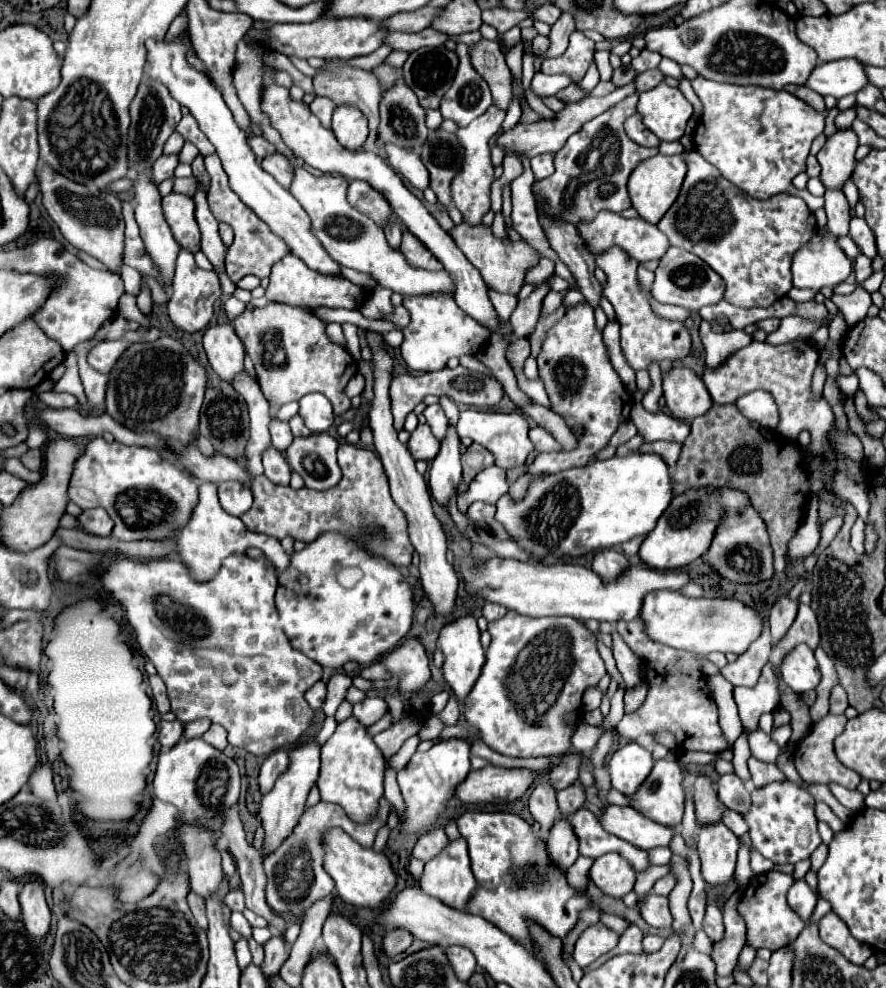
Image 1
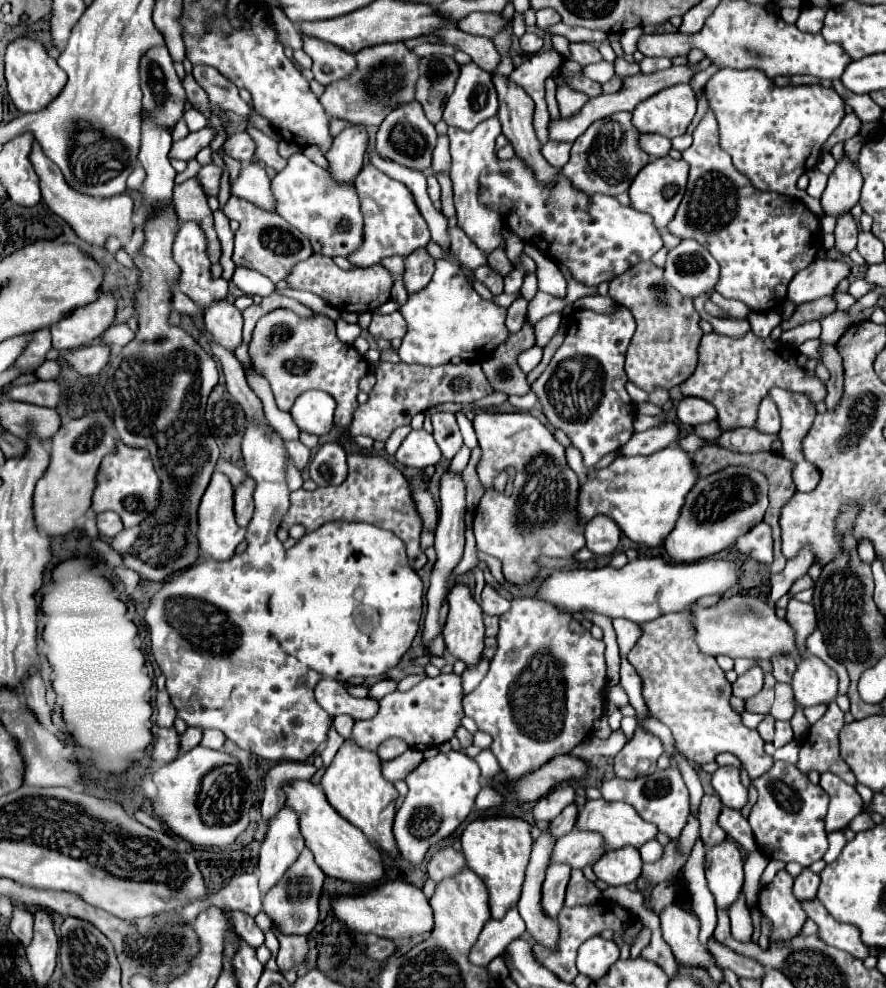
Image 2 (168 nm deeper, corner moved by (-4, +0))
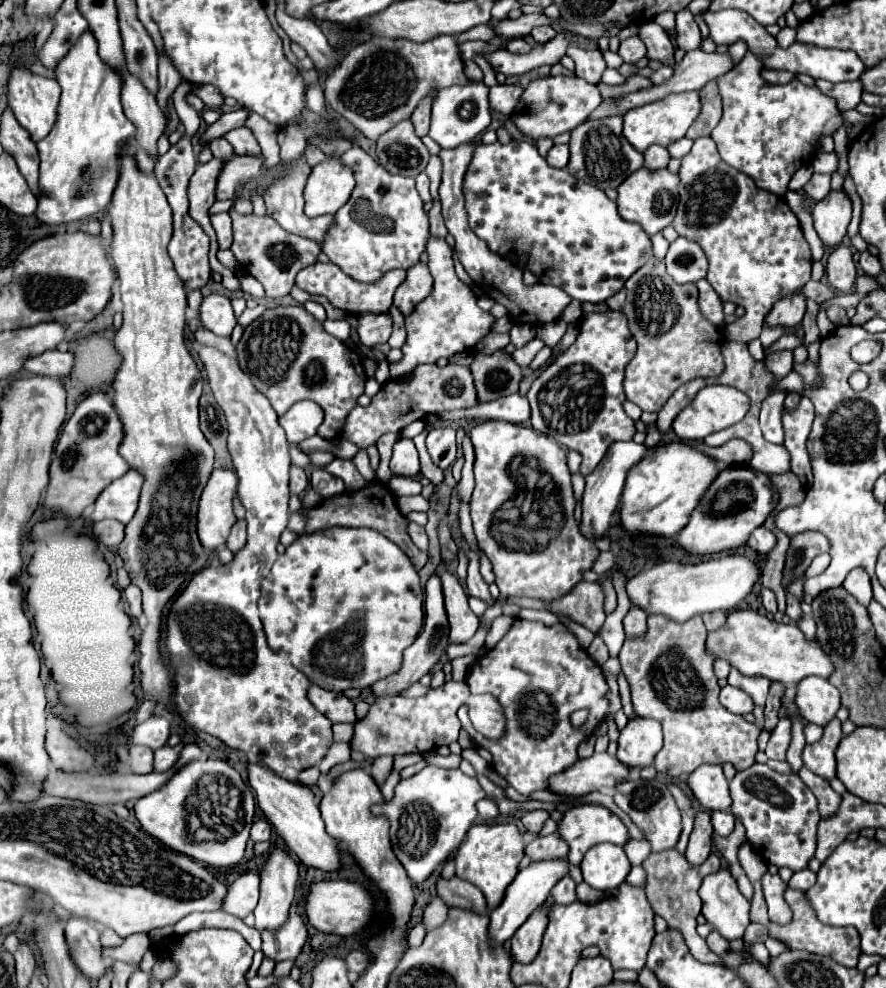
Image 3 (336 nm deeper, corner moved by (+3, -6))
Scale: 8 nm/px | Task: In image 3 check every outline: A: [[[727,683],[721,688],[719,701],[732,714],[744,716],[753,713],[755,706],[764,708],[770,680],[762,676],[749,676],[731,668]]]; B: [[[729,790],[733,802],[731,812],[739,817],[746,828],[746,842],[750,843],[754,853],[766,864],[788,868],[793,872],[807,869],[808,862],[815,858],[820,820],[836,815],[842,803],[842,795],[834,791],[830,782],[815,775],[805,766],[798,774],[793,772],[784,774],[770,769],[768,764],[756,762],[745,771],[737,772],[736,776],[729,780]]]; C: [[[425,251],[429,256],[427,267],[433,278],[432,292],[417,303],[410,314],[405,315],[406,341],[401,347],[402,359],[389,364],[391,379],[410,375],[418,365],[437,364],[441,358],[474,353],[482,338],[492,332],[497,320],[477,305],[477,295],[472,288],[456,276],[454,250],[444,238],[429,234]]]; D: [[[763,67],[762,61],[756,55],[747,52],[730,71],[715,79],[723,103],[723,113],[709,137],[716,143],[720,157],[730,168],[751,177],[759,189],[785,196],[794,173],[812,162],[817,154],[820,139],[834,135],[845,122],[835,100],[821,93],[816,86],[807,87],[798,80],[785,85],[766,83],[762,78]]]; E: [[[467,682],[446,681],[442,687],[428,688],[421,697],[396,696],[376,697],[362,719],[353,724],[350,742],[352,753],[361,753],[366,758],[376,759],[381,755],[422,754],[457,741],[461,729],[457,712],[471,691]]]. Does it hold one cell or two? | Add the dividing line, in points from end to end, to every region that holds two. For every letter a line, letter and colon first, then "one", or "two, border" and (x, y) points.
A: two, border (728, 684), (742, 689), (753, 700), (755, 705)
B: two, border (798, 774), (817, 801), (818, 814), (821, 818)
C: one
D: one
E: one

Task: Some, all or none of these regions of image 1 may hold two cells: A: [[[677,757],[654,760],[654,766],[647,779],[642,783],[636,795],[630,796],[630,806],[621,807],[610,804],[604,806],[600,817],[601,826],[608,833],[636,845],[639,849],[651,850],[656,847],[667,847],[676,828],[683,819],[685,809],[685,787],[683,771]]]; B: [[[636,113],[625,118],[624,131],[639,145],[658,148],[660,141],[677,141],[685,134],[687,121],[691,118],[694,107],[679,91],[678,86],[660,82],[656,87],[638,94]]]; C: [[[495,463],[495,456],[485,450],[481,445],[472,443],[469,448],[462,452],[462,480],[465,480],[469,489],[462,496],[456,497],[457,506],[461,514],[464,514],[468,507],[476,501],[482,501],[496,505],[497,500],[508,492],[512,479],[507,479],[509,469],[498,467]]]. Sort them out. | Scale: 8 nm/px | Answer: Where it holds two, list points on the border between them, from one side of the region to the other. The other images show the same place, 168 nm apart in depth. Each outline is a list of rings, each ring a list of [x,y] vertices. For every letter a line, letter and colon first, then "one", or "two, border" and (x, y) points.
A: two, border (630, 806), (639, 809), (648, 818), (675, 828)
B: two, border (636, 112), (641, 116), (643, 124), (660, 140)
C: two, border (494, 464), (483, 468), (469, 484)

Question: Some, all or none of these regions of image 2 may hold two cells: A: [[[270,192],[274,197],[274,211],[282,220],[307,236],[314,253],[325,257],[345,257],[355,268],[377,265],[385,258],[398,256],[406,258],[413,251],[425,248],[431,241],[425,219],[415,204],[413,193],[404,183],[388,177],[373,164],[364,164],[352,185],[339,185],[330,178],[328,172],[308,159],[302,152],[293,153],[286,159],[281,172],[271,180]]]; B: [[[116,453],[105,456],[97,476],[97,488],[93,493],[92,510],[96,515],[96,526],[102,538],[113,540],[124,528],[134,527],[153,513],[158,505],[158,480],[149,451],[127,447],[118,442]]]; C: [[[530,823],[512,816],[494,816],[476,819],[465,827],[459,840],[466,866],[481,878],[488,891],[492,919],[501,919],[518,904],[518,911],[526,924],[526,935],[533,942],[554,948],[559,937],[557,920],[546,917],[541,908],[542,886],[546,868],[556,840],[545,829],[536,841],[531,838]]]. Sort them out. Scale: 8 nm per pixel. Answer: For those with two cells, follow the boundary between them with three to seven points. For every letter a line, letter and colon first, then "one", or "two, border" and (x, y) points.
A: two, border (354, 184), (362, 217), (361, 242), (346, 258)
B: two, border (97, 514), (101, 511), (112, 510), (120, 518), (124, 527)
C: two, border (534, 841), (531, 845), (531, 852), (525, 869), (518, 903)

